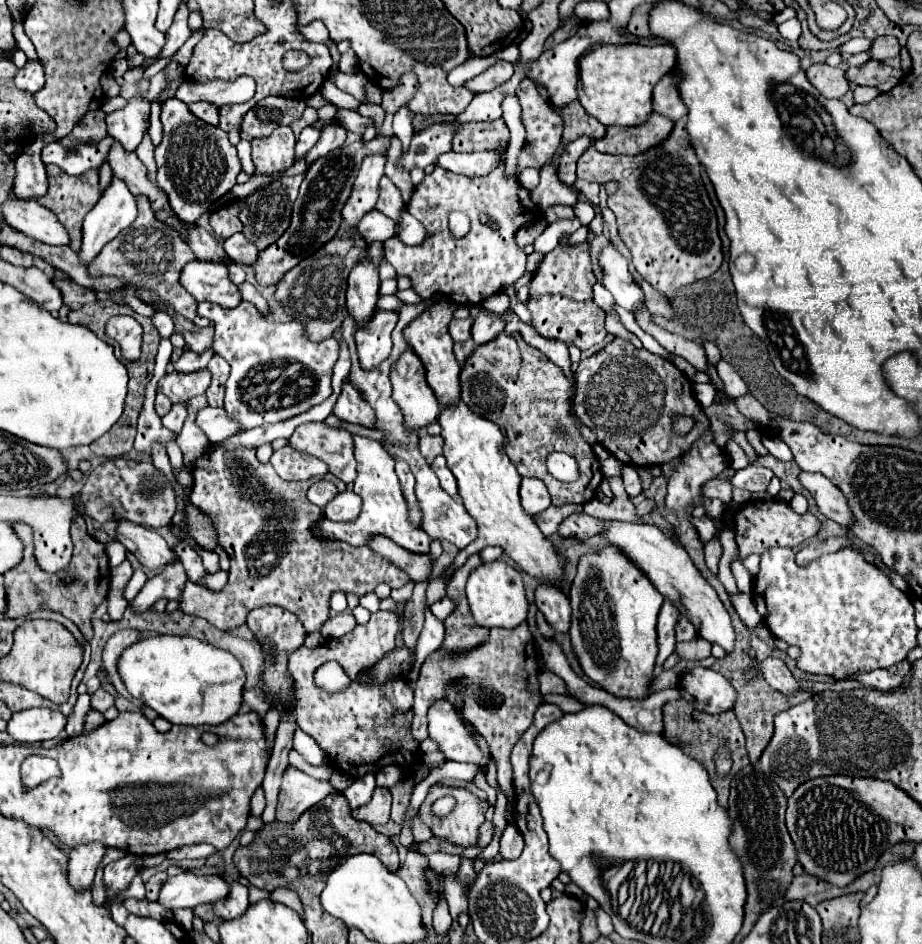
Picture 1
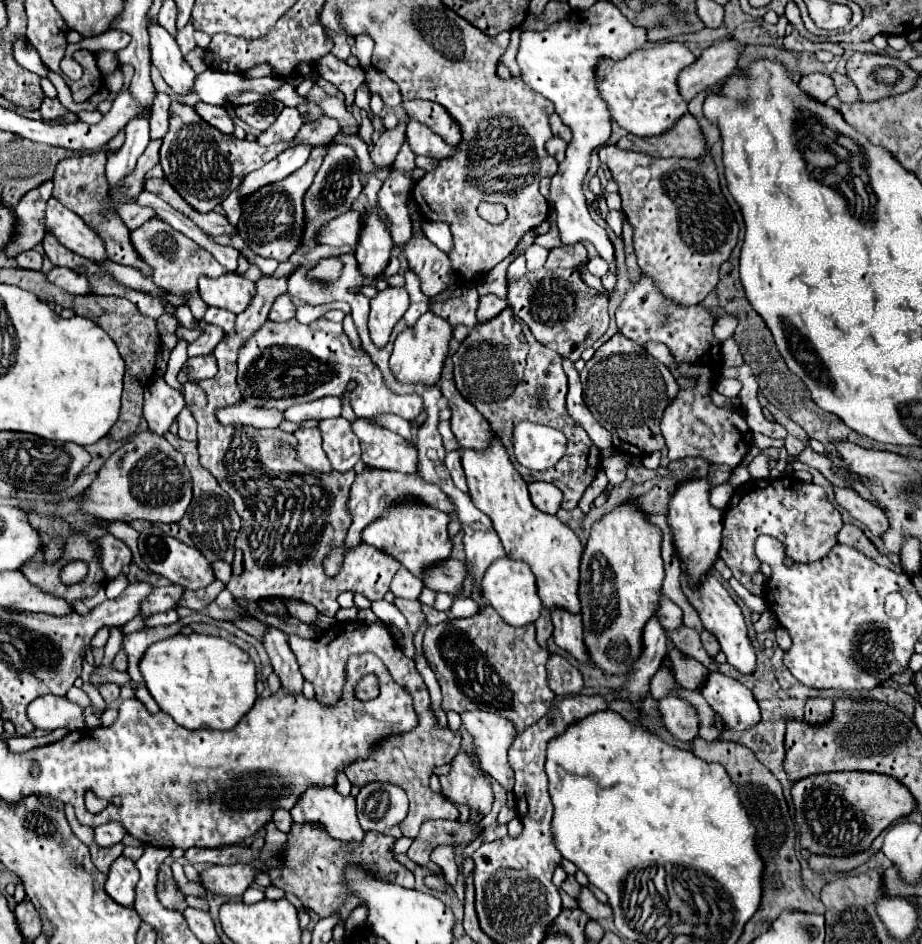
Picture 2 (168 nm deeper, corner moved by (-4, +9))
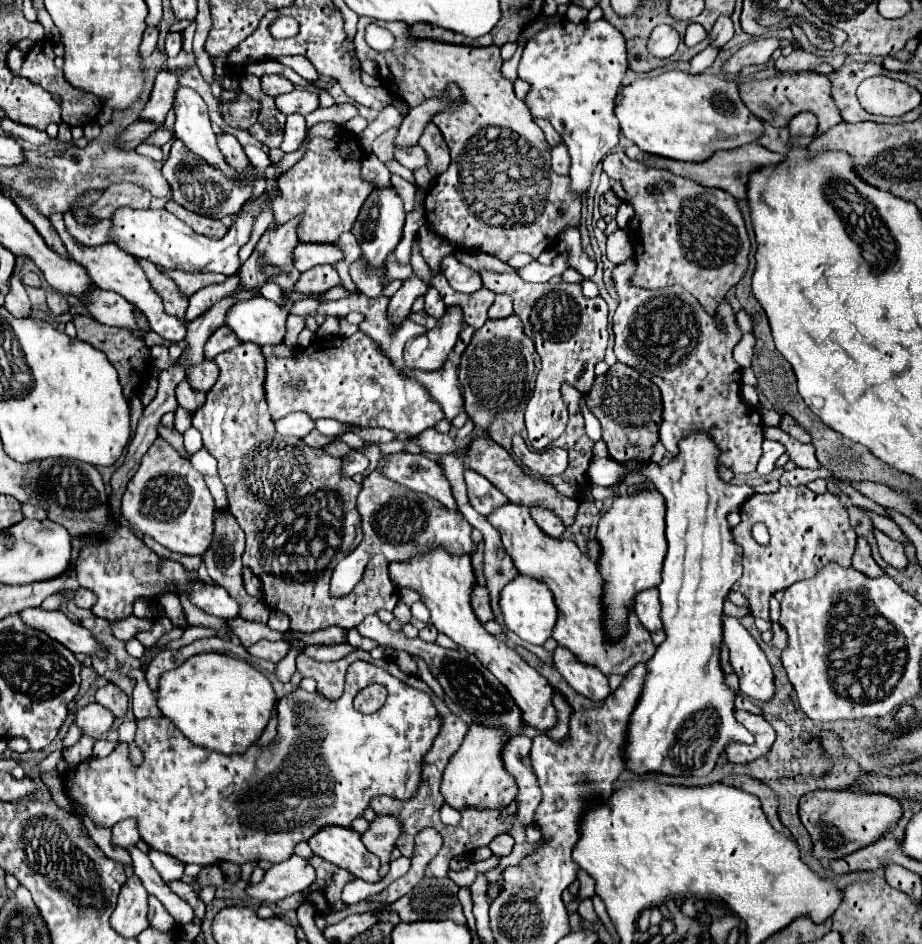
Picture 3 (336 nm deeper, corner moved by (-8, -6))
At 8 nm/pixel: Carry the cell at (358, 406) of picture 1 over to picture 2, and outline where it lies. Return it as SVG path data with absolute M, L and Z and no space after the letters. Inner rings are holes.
M354 418L350 424L352 432L360 438L364 464L404 474L416 472L416 448L402 436L372 424L372 418Z

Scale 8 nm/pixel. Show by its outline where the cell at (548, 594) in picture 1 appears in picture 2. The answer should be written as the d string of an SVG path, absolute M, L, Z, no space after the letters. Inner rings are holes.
M550 608L550 616L554 622L554 642L560 648L568 650L578 662L590 662L584 640L582 640L580 614L572 614L564 608Z

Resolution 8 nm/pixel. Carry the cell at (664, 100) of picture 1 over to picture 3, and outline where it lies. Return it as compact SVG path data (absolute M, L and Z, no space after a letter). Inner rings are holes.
M766 37L766 39L758 39L752 41L744 47L740 47L734 57L724 65L726 73L738 73L744 65L752 65L752 63L768 63L770 55L780 47L780 39L774 37Z

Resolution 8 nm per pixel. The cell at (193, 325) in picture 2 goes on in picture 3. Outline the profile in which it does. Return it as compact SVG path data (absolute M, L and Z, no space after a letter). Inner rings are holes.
M62 213L50 215L50 223L54 225L56 233L60 235L60 239L62 239L66 251L70 253L70 257L72 257L74 261L78 261L78 263L88 271L88 275L94 279L94 283L96 283L100 289L104 289L104 291L114 291L114 293L122 295L124 299L128 299L132 305L136 305L136 307L146 315L146 319L152 323L152 331L158 333L160 337L164 337L166 341L182 341L182 339L186 337L184 325L182 325L176 317L172 317L172 315L168 315L168 313L164 311L160 293L150 285L146 273L144 273L142 267L136 263L136 259L132 259L128 253L120 251L114 243L104 243L104 245L98 245L98 247L86 247L86 245L78 243L78 241L66 231L64 221L62 221Z

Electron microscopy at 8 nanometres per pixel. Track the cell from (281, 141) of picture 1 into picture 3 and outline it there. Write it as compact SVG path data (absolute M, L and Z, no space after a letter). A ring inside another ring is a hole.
M288 115L286 121L286 133L284 133L284 141L280 145L282 151L296 151L300 147L300 143L306 137L306 123L302 115Z

